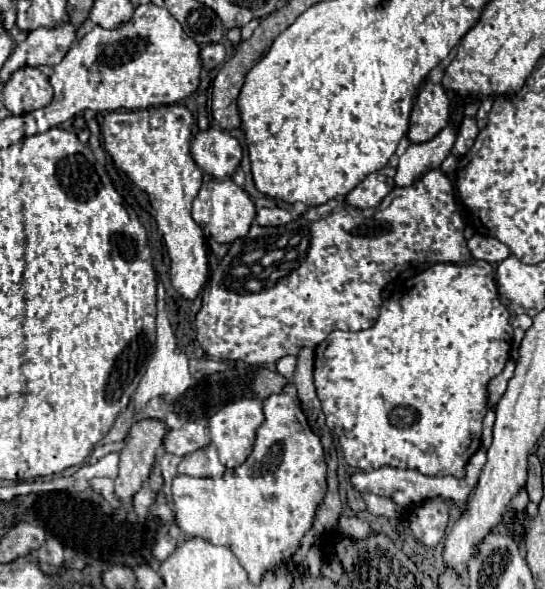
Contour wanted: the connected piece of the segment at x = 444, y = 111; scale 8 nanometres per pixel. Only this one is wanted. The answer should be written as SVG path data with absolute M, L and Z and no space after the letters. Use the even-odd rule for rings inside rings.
M427 81L417 95L409 117L407 137L411 143L425 143L433 139L449 123L449 97L441 83Z

